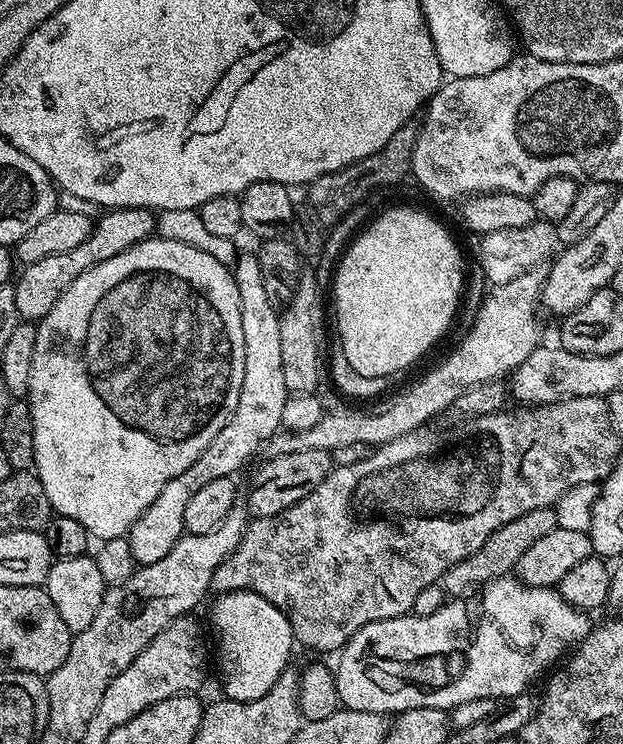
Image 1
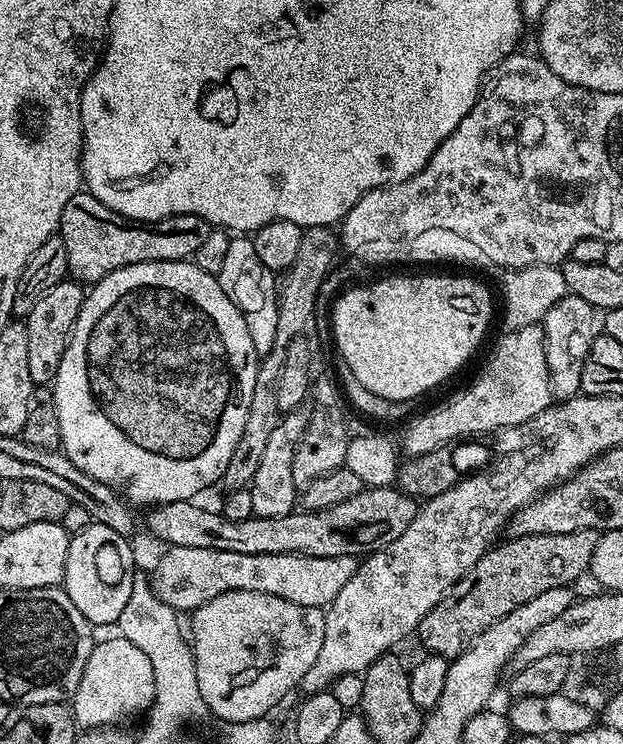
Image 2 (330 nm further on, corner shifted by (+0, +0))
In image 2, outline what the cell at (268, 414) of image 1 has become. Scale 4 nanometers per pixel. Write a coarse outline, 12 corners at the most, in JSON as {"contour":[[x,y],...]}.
{"contour":[[230,239],[218,279],[257,349],[278,330],[278,280],[254,242]]}

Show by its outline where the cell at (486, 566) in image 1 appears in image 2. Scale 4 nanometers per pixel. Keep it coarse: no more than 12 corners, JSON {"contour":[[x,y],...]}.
{"contour":[[598,533],[497,543],[422,618],[451,662],[522,602],[575,585]]}

